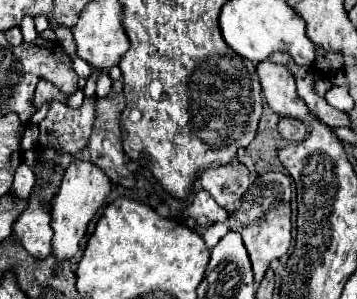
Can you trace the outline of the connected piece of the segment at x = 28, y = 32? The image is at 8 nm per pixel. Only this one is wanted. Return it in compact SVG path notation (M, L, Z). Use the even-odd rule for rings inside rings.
M24 16L24 18L22 18L20 30L22 30L24 42L34 42L34 40L38 38L38 32L36 32L36 28L34 28L34 20L32 20L30 16Z

